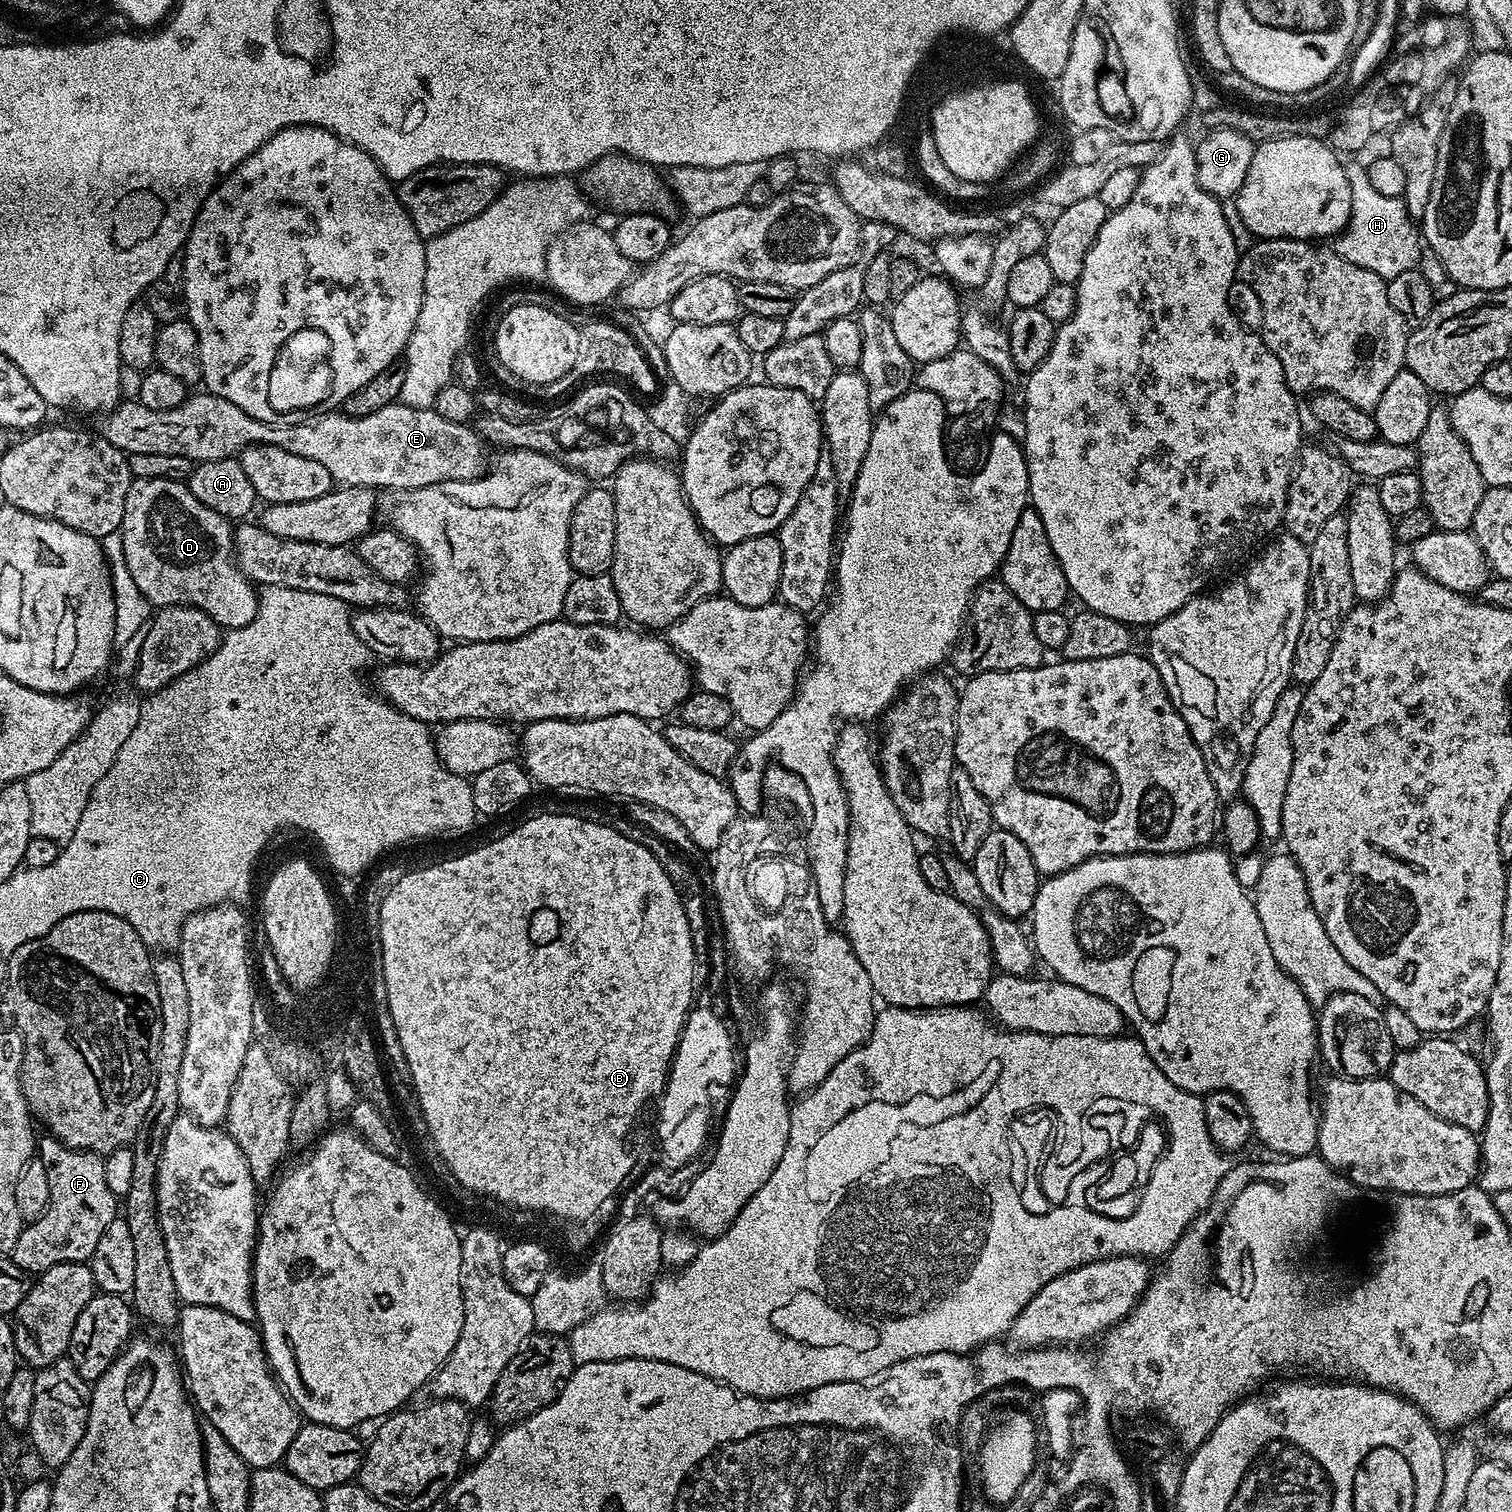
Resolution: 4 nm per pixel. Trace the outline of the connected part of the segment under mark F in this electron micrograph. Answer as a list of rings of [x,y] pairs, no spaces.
[[[51,1134],[45,1137],[41,1144],[39,1141],[38,1158],[42,1166],[46,1166],[46,1178],[50,1178],[50,1202],[37,1220],[21,1227],[10,1253],[12,1263],[17,1264],[26,1274],[39,1274],[50,1266],[59,1264],[91,1261],[94,1250],[98,1246],[98,1238],[106,1234],[106,1226],[110,1226],[110,1222],[118,1216],[118,1197],[110,1190],[110,1186],[106,1186],[104,1160],[97,1153],[69,1148],[67,1144],[60,1143]]]

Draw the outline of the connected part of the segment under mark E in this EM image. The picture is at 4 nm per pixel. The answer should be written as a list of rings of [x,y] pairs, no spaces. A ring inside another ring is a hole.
[[[203,394],[204,396],[189,395],[178,406],[174,406],[170,410],[150,410],[146,406],[142,406],[139,402],[131,402],[132,404],[124,404],[120,402],[115,405],[107,413],[108,421],[105,422],[102,428],[102,434],[108,441],[113,444],[115,448],[119,448],[125,454],[133,452],[141,452],[142,454],[178,454],[185,456],[190,461],[199,462],[202,460],[226,460],[235,457],[243,448],[248,447],[249,444],[273,444],[279,448],[290,450],[292,454],[298,454],[302,458],[310,458],[314,462],[322,462],[322,466],[326,466],[326,470],[330,470],[333,481],[339,482],[341,485],[360,485],[362,487],[373,488],[381,490],[381,488],[400,488],[396,490],[411,490],[414,488],[422,488],[430,486],[434,483],[441,483],[443,480],[474,480],[481,475],[482,469],[480,467],[484,464],[484,448],[481,437],[478,435],[475,427],[468,424],[451,424],[446,422],[446,418],[442,418],[432,408],[411,408],[399,402],[386,406],[382,410],[378,410],[374,414],[366,414],[365,416],[346,416],[337,414],[337,416],[320,416],[317,415],[316,421],[313,424],[303,424],[297,422],[287,426],[277,426],[276,424],[267,424],[261,420],[256,420],[250,414],[246,414],[246,410],[242,410],[238,406],[234,406],[234,402],[226,402],[226,398],[221,396],[214,396],[211,394]]]

